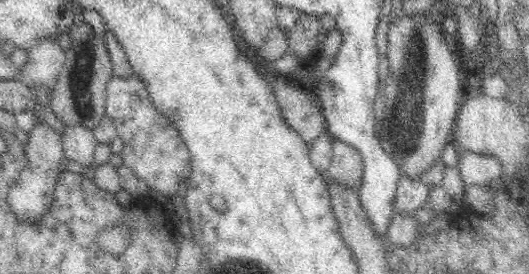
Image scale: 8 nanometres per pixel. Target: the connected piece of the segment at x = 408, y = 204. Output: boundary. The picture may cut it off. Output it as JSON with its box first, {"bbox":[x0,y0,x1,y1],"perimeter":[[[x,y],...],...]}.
{"bbox":[394,175,432,215],"perimeter":[[[401,175],[394,206],[396,213],[416,215],[417,209],[431,200],[431,191],[432,186],[428,182]]]}

